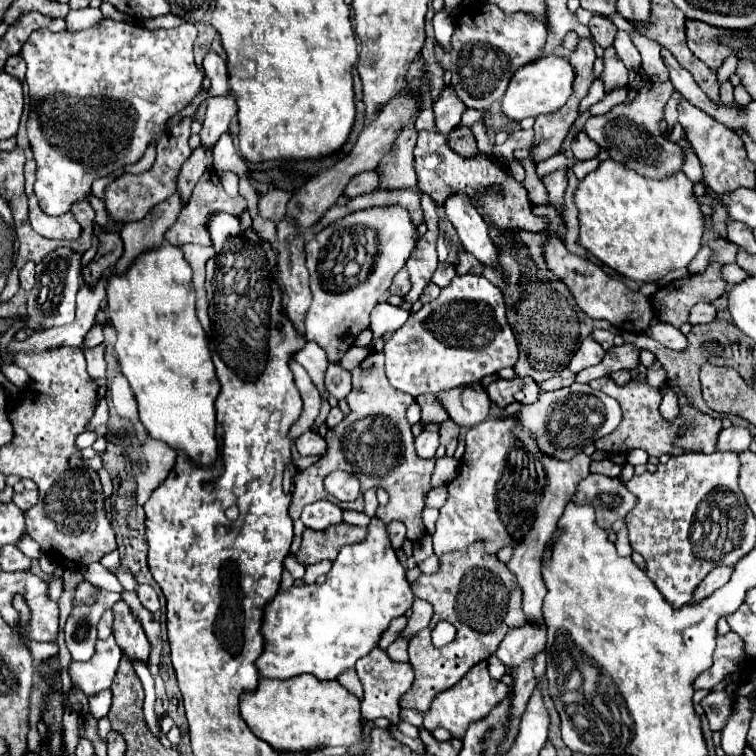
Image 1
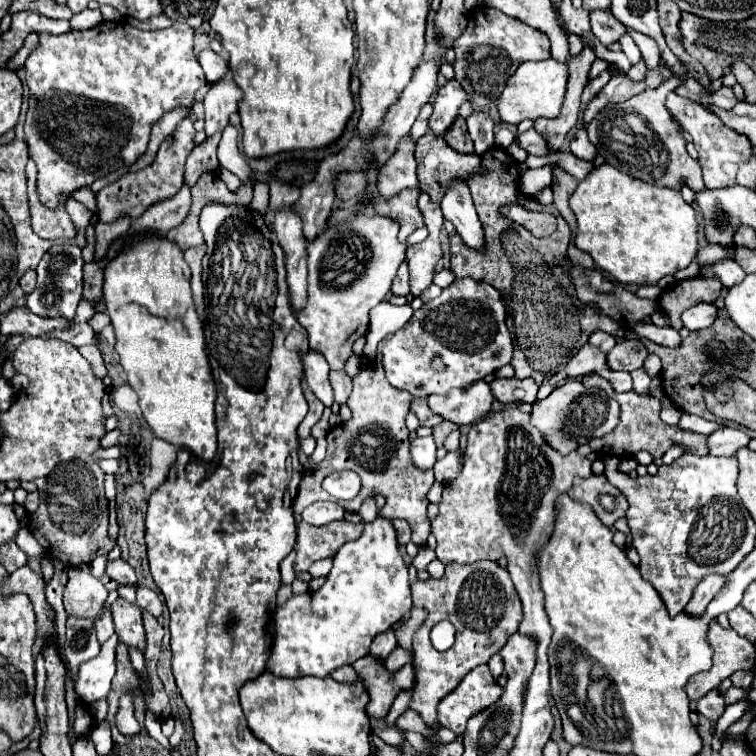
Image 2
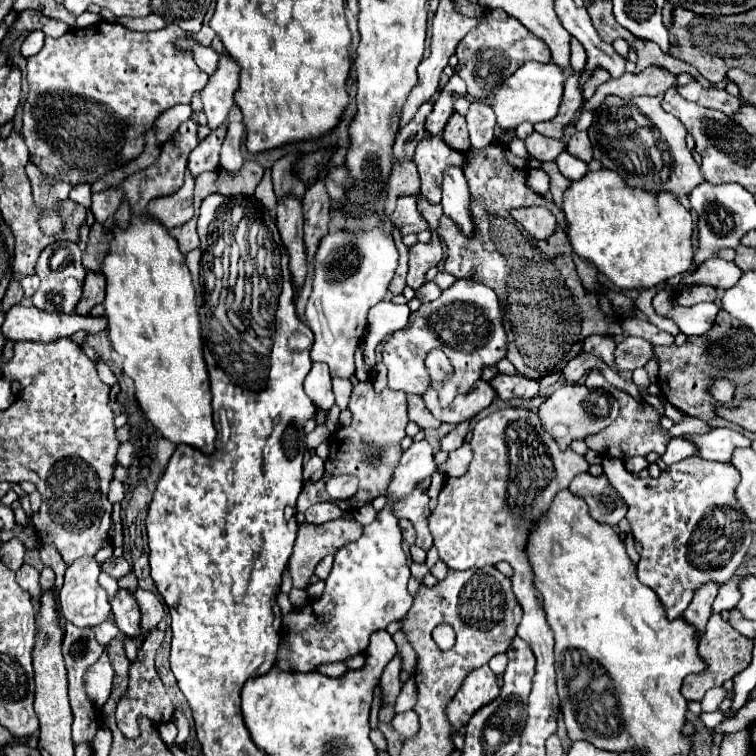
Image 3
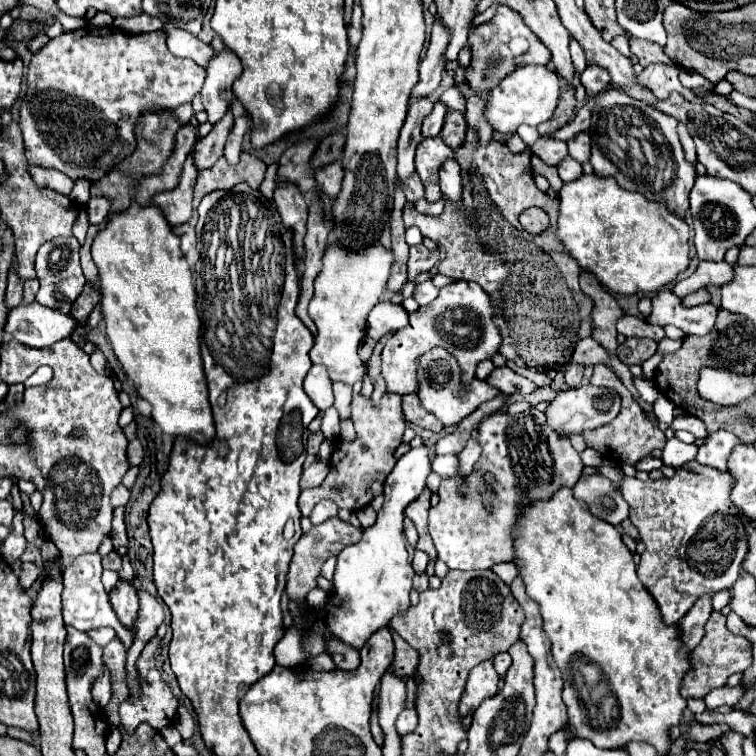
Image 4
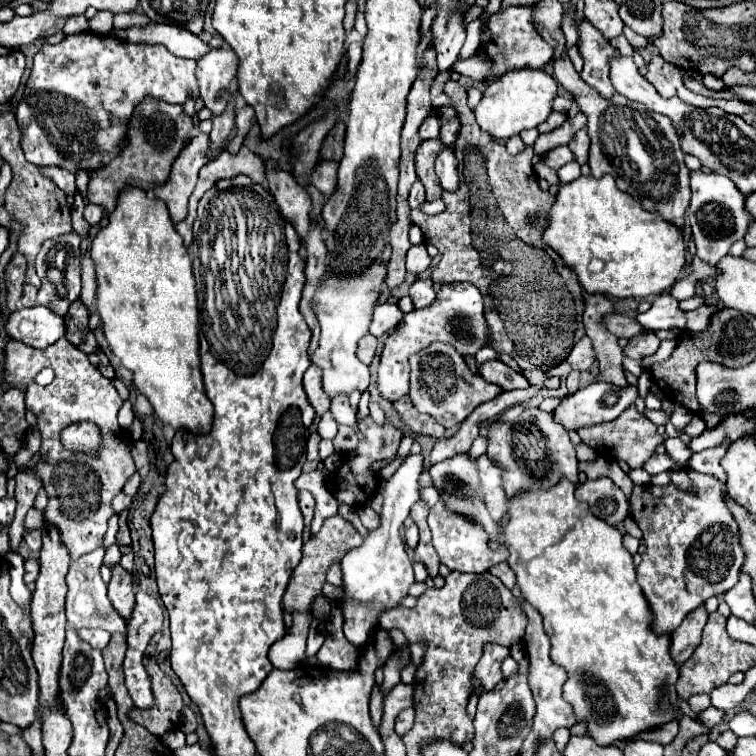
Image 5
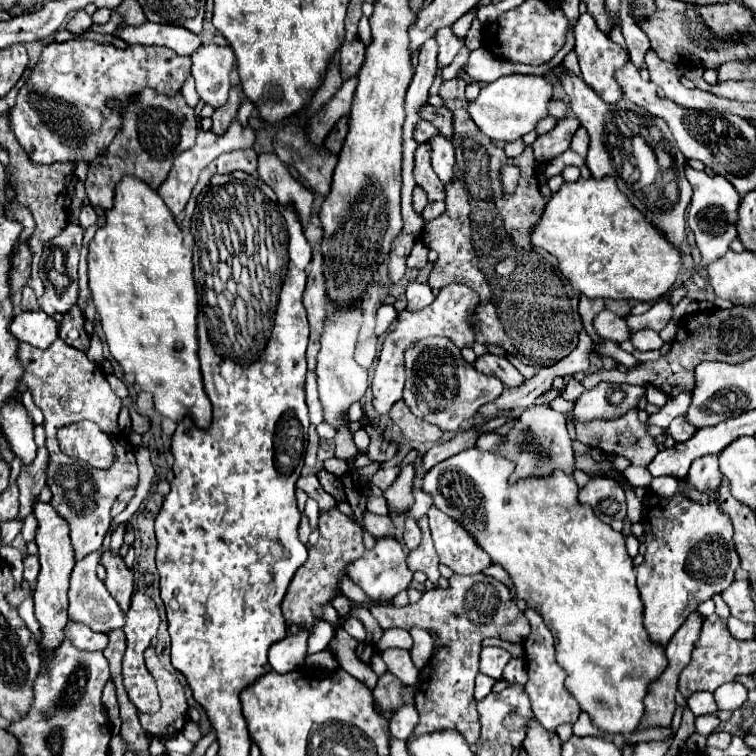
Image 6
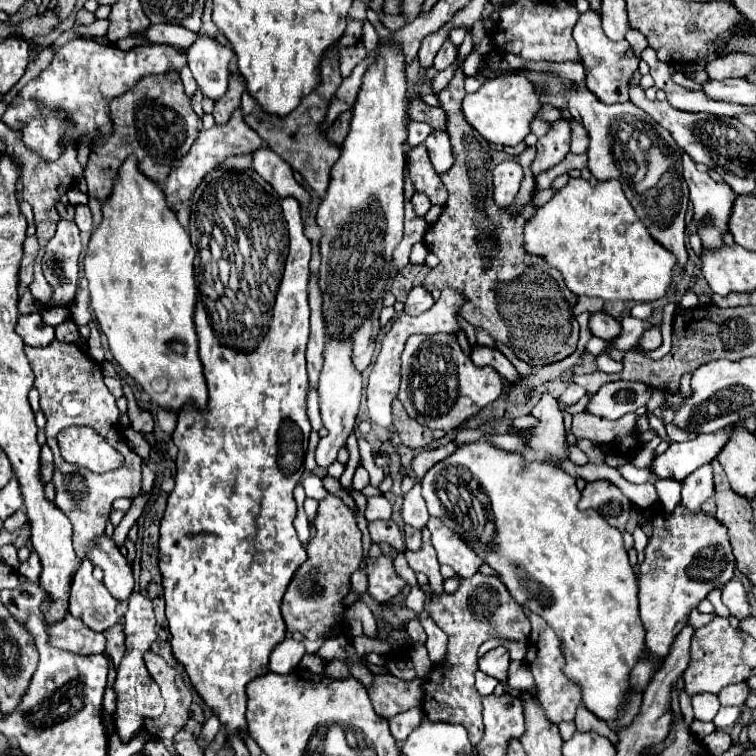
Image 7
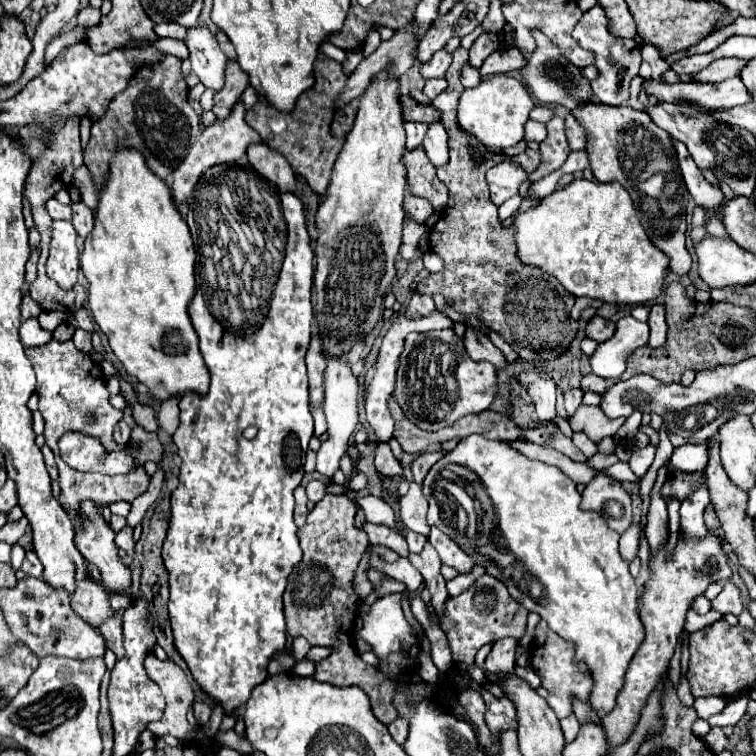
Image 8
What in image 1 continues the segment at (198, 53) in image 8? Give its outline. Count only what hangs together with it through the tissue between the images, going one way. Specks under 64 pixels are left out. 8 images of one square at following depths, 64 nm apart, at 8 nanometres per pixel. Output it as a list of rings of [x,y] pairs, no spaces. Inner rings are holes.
[[[228,92],[226,96],[208,96],[208,110],[204,118],[204,128],[200,132],[202,146],[214,146],[228,130],[232,116],[236,114],[236,96]]]

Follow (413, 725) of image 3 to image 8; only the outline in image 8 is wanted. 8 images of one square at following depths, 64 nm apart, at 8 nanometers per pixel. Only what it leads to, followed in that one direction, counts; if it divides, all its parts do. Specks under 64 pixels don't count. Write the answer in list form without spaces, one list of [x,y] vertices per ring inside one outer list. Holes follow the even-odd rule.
[[[396,718],[390,726],[390,736],[398,742],[398,744],[404,744],[406,742],[406,736],[408,736],[408,722],[404,718]]]

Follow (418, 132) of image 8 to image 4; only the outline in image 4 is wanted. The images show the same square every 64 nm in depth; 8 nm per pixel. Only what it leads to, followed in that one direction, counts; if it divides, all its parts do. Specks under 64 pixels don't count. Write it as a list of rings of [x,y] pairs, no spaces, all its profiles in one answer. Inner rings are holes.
[[[436,102],[434,104],[434,110],[432,110],[432,114],[430,116],[426,116],[424,118],[424,124],[422,124],[422,136],[424,138],[428,138],[428,136],[438,136],[440,134],[440,130],[442,130],[442,124],[444,124],[444,116],[446,116],[446,106],[444,104],[440,104],[440,102]]]

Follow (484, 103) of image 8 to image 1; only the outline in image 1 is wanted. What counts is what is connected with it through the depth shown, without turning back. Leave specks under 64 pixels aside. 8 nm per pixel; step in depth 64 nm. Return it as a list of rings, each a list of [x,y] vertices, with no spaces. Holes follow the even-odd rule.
[[[554,54],[532,64],[524,64],[524,68],[516,70],[516,74],[508,84],[506,94],[502,96],[502,112],[516,122],[528,116],[536,118],[546,112],[558,112],[562,104],[568,100],[568,96],[572,94],[572,80],[574,80],[574,70],[570,62],[562,56]]]

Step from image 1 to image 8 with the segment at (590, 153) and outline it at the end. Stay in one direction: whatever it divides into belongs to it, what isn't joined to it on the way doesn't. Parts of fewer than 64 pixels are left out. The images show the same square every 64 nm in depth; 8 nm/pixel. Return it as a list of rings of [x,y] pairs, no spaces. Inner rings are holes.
[[[568,114],[564,122],[566,122],[566,138],[568,138],[570,148],[572,148],[572,150],[582,150],[584,144],[586,144],[584,126],[582,126],[572,114]]]

